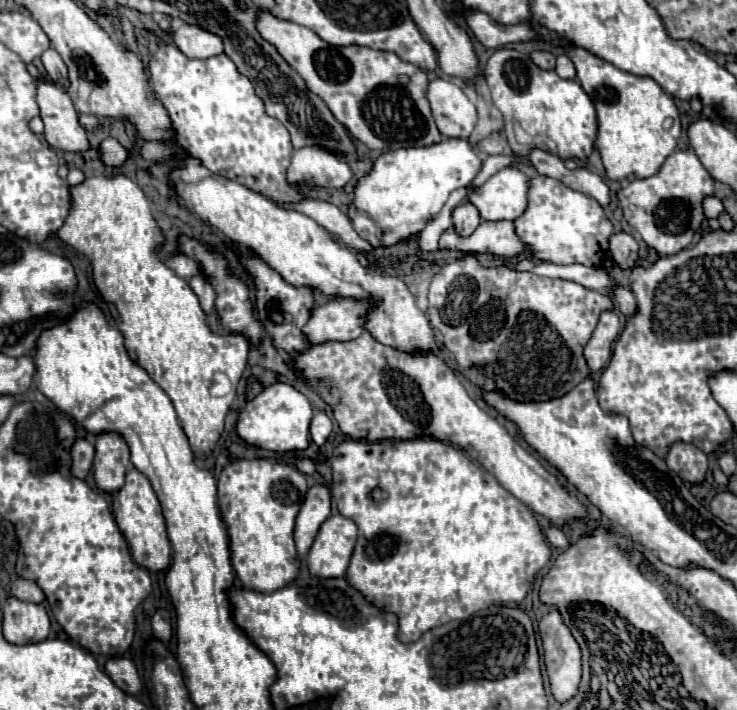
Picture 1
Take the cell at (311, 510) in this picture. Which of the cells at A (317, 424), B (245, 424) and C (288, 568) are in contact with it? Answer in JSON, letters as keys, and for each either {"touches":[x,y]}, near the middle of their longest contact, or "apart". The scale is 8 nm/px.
{"A":"apart","B":"apart","C":{"touches":[294,522]}}

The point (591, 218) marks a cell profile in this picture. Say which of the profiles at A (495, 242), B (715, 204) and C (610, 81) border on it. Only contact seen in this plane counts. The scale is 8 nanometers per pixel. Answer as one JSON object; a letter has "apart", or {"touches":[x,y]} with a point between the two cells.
{"A":{"touches":[519,237]},"B":"apart","C":"apart"}

